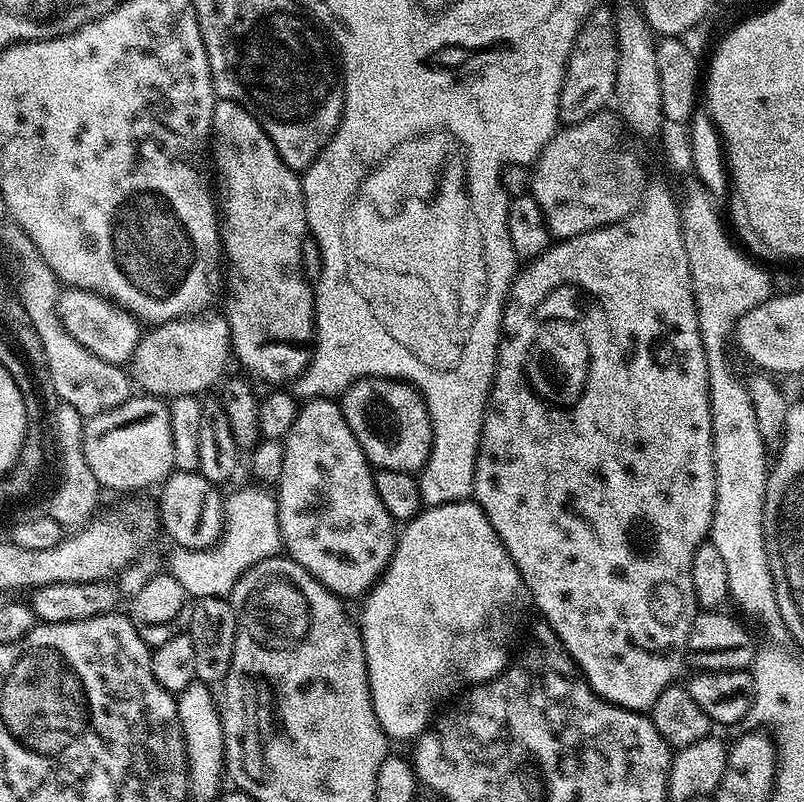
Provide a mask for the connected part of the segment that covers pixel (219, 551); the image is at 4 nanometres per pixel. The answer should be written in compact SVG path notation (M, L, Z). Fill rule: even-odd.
M263 485L246 486L231 495L224 506L224 528L219 542L213 548L190 551L188 548L172 550L168 560L168 574L181 583L189 597L227 597L231 595L238 578L258 562L279 555L282 548L278 526L275 495Z

